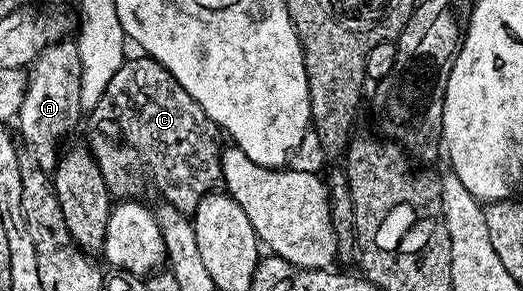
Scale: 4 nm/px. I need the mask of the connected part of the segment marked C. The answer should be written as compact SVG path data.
M150 57L128 58L117 69L113 81L109 81L109 89L97 101L97 105L86 116L87 140L86 146L91 155L97 161L101 173L105 177L105 185L110 189L112 196L123 197L127 190L134 185L135 179L131 176L131 163L125 156L119 155L115 159L115 147L111 143L99 143L99 135L107 139L124 139L133 150L139 154L139 159L147 163L151 170L151 179L159 186L159 191L166 202L171 203L177 210L184 213L193 213L197 205L220 182L221 172L219 169L219 157L221 154L221 143L215 140L217 128L211 118L181 89L179 82L158 61Z

